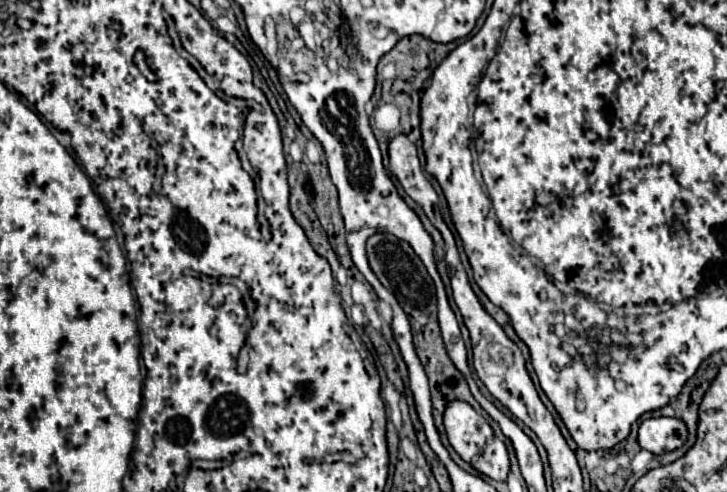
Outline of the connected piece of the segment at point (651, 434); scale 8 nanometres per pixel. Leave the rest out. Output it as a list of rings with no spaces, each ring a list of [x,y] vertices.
[[[648,418],[640,424],[638,442],[652,454],[664,454],[680,448],[688,440],[688,426],[678,418]]]

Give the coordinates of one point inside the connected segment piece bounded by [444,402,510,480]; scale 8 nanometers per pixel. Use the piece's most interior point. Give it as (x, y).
(470, 435)

